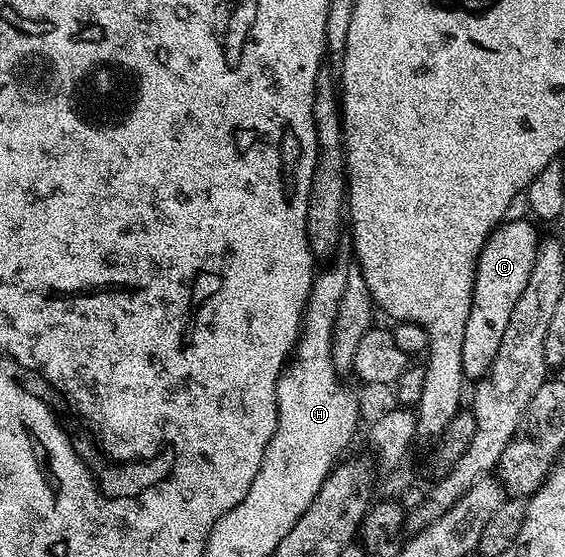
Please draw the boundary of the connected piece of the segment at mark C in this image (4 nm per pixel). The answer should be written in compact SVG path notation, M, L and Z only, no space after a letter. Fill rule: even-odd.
M513 218L495 227L479 253L469 320L465 320L465 340L461 340L461 364L467 380L478 380L487 375L487 369L497 356L497 348L501 348L501 336L505 336L509 316L513 316L513 304L517 304L521 292L525 292L525 284L529 284L529 272L533 272L539 251L541 234L535 231L536 223Z

